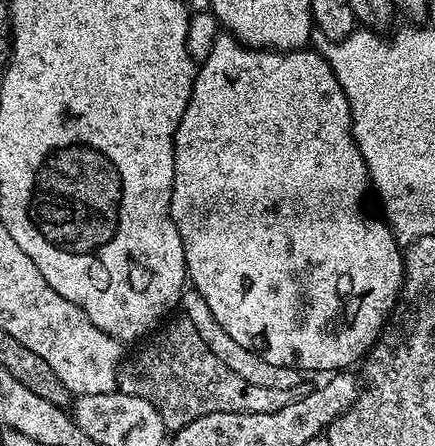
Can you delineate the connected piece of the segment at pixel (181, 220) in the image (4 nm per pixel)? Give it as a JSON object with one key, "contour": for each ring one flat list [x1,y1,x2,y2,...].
{"contour":[[221,33,214,39,206,60,201,60,194,76,192,97,184,109,184,117,174,134,174,180,170,198,170,216,180,233,184,245,186,274,193,290,208,301,212,317,224,325,224,333,252,349,271,365,295,367,297,371,326,371,338,373,350,369,354,362,365,356,374,346,382,329,394,310,395,303,402,293,404,274,404,251,395,232,381,223,383,220,369,219,362,208,362,198,368,195,368,176,366,162,354,140,354,130,350,124,350,106,332,65,328,65,321,50,299,49,296,51,272,51,247,47,229,33]]}

